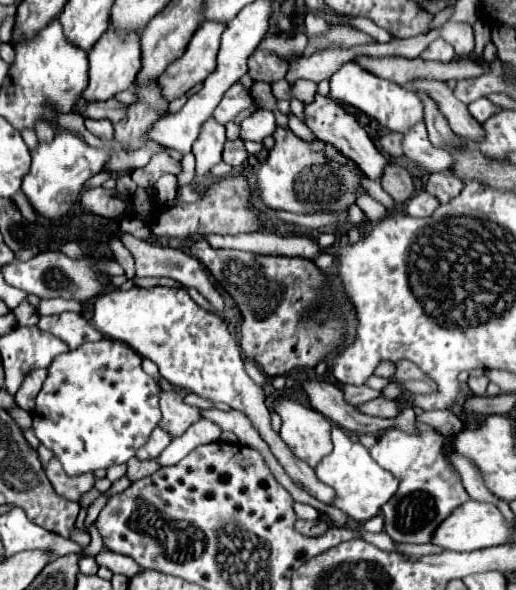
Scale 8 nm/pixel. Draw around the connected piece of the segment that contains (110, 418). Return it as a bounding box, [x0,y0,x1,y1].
[32,339,158,477]

